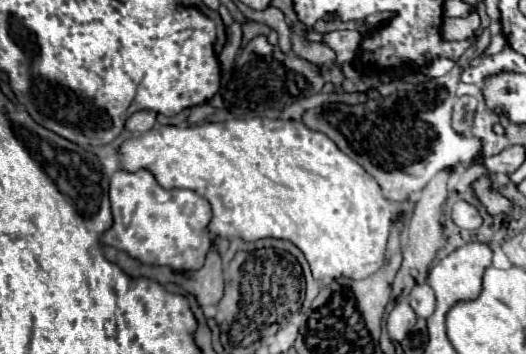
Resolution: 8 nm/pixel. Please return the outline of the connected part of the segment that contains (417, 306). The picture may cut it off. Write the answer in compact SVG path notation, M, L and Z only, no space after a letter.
M427 283L415 285L411 289L411 295L409 295L409 305L413 307L413 311L419 317L429 317L435 311L435 293L433 293L433 289Z

